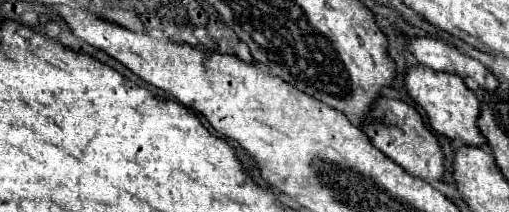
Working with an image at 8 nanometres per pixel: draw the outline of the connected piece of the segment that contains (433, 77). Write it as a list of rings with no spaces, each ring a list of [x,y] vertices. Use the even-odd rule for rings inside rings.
[[[414,65],[410,69],[406,69],[404,73],[404,87],[408,91],[408,95],[414,99],[416,105],[420,105],[428,117],[428,123],[434,131],[438,131],[440,135],[462,143],[462,145],[486,145],[484,135],[480,135],[480,129],[476,125],[478,119],[478,111],[480,111],[480,101],[476,99],[474,91],[470,91],[462,79],[458,79],[456,75],[450,73],[442,73],[442,71],[434,71],[430,67],[422,67],[422,65]]]

